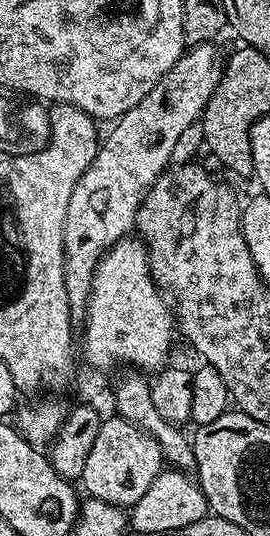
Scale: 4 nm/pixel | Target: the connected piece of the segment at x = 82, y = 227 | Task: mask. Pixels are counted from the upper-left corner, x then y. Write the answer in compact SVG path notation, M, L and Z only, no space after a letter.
M209 43L206 45L193 45L178 59L178 63L174 63L174 67L170 67L170 71L161 81L154 86L150 91L150 95L146 95L146 99L142 99L142 103L138 103L134 107L130 107L130 111L126 111L122 116L115 119L113 128L108 133L108 138L99 142L96 157L92 160L92 168L86 170L84 174L78 179L78 183L74 187L74 191L70 191L70 207L66 207L66 231L64 232L64 286L68 292L68 306L73 311L80 311L87 306L88 296L92 293L92 280L96 274L96 265L100 262L101 257L116 245L120 240L127 238L133 232L136 224L136 213L140 210L142 199L148 194L148 189L152 186L160 174L165 169L169 168L171 151L174 150L174 143L181 137L182 131L191 124L199 122L200 118L204 116L204 108L210 99L210 95L214 95L214 87L218 87L220 82L220 75L224 72L224 61L222 60L222 53L216 50L215 44Z

